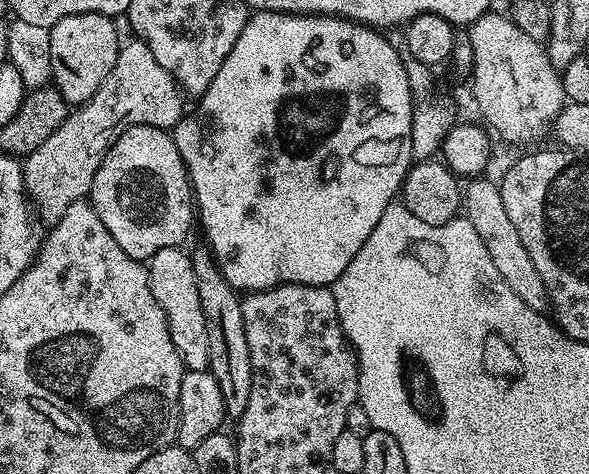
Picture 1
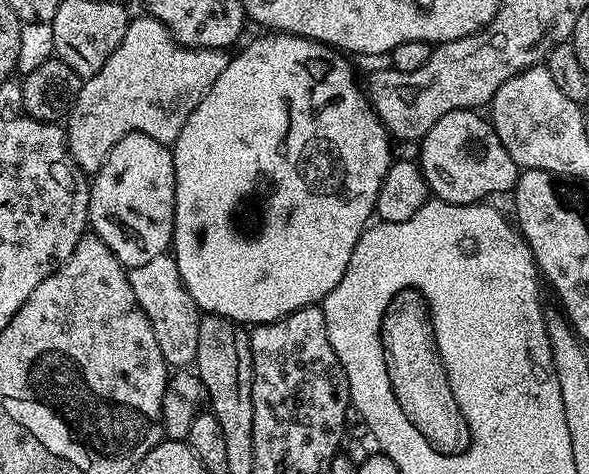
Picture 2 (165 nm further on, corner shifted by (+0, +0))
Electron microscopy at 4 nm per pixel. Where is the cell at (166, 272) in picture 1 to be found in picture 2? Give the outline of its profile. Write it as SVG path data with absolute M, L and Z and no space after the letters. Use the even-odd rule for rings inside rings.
M175 255L150 258L150 262L128 272L128 281L134 290L134 298L138 298L138 306L142 306L146 318L150 318L150 326L154 326L154 338L158 338L158 350L162 350L162 358L176 370L195 365L202 313L182 282Z

